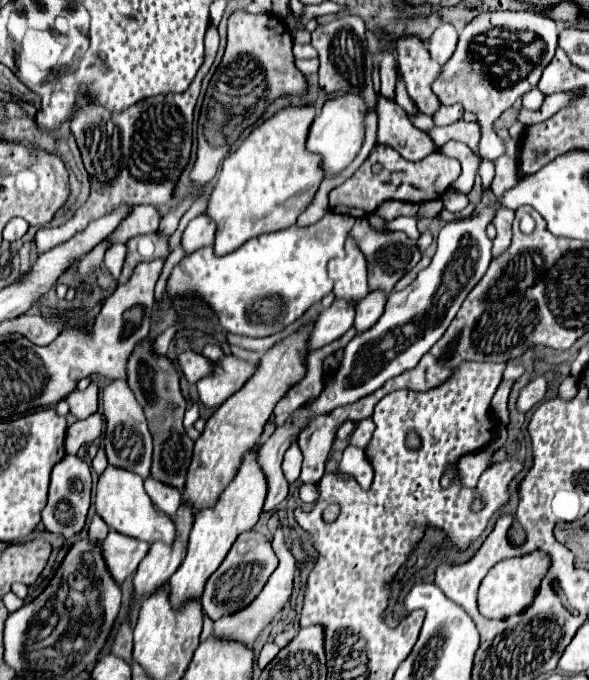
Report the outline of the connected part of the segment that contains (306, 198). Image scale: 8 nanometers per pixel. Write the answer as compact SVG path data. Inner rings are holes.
M284 108L276 112L270 120L266 120L262 126L258 126L234 154L224 158L218 182L210 194L206 208L206 214L216 222L214 254L228 254L258 234L276 232L288 228L290 224L296 224L296 218L310 204L324 176L320 168L320 158L308 152L304 146L314 114L314 108Z

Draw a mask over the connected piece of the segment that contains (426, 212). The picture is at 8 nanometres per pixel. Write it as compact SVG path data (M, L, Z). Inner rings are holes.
M438 198L438 200L432 200L432 202L422 202L416 218L418 218L418 220L420 220L420 218L434 218L434 216L438 216L438 212L440 212L442 208L444 208L444 206L442 206L442 200L440 200L440 198Z

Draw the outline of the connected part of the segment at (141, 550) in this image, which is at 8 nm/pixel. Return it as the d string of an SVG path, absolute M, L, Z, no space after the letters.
M110 530L106 540L102 542L102 552L110 574L118 584L122 584L130 574L136 572L140 560L150 550L150 544L142 540L134 540L130 536L122 536L120 532Z

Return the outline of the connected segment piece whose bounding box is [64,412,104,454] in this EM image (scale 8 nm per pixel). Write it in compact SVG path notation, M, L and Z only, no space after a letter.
M94 412L92 416L88 416L82 421L74 422L66 432L65 452L77 454L82 444L90 444L90 442L98 440L102 434L103 424L103 418L98 412Z

